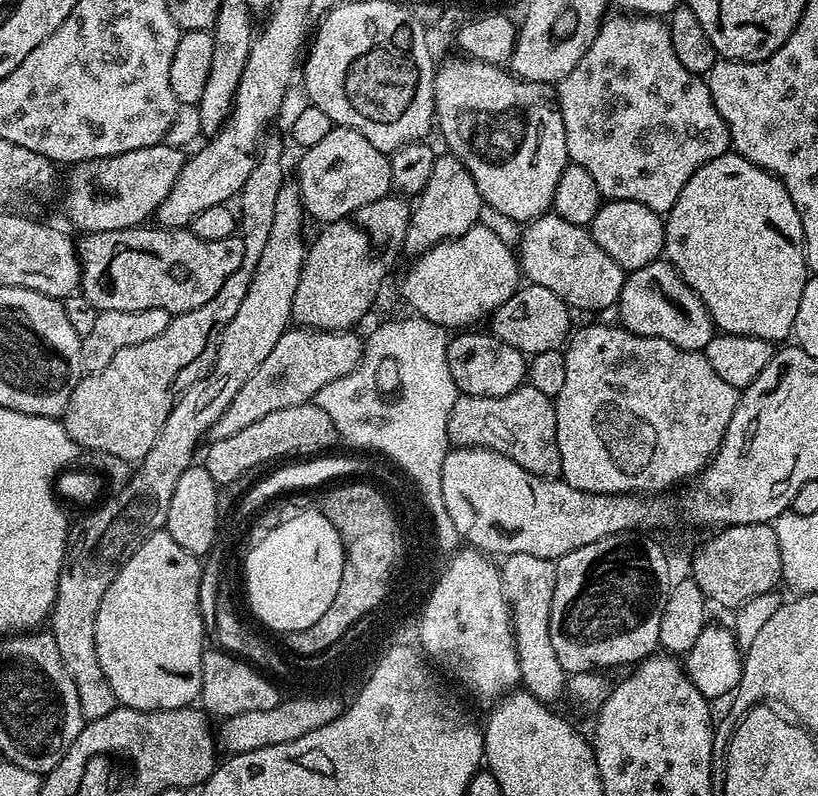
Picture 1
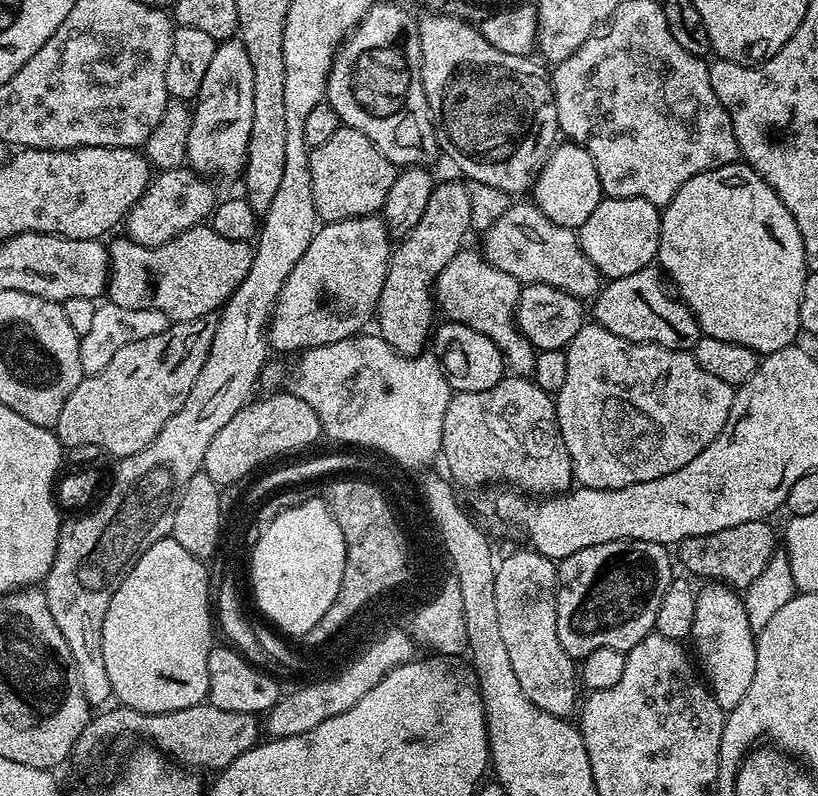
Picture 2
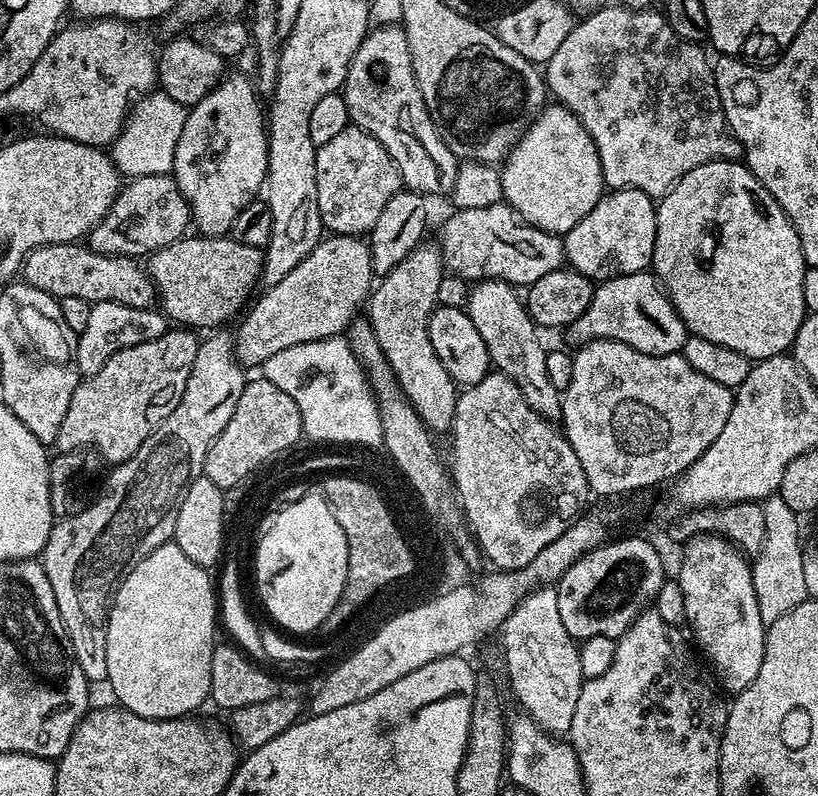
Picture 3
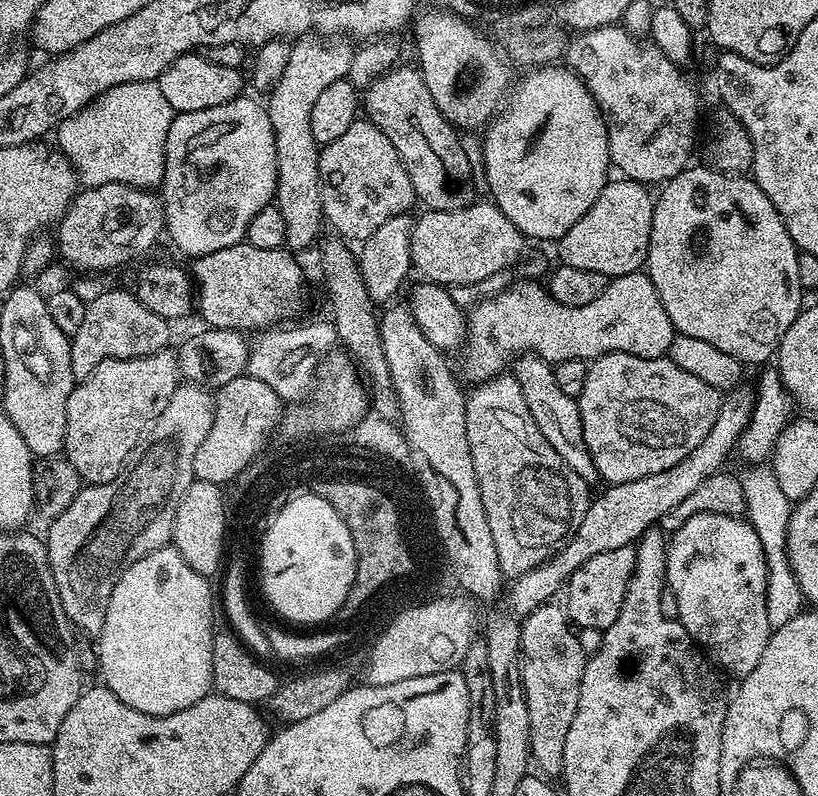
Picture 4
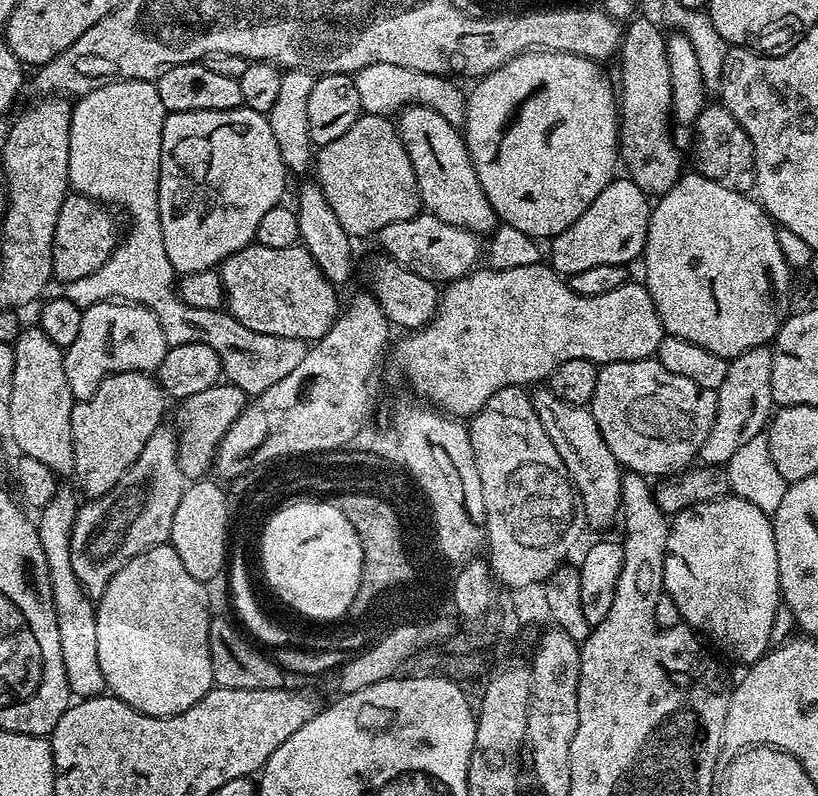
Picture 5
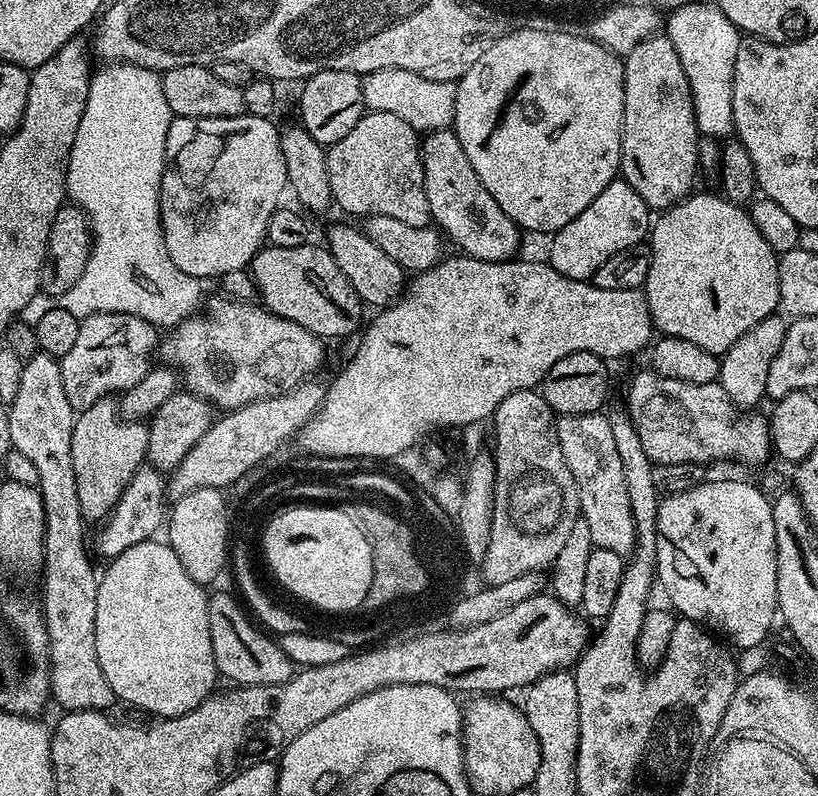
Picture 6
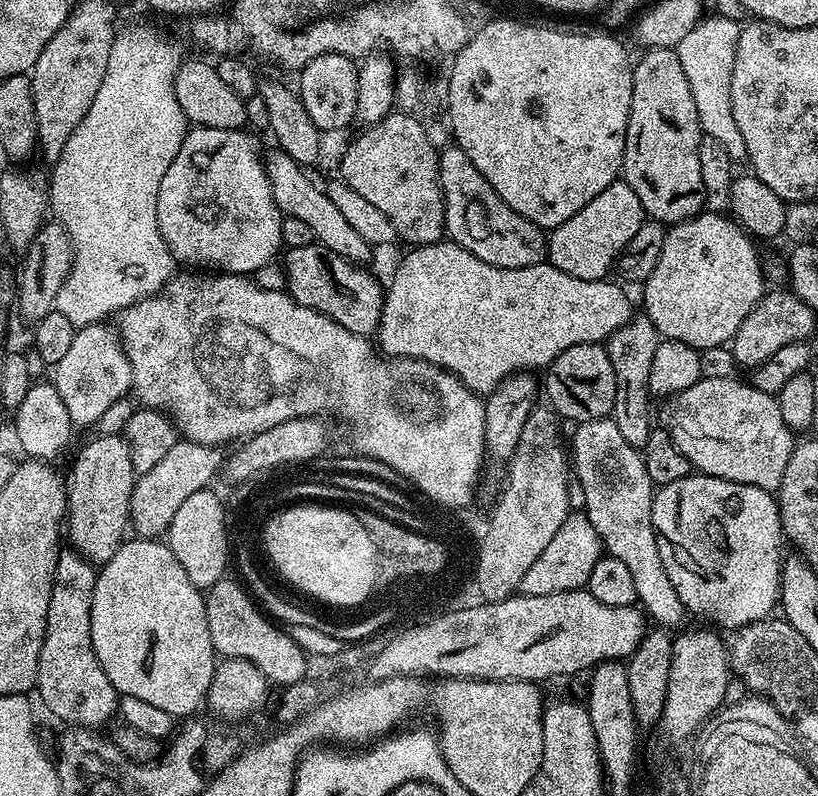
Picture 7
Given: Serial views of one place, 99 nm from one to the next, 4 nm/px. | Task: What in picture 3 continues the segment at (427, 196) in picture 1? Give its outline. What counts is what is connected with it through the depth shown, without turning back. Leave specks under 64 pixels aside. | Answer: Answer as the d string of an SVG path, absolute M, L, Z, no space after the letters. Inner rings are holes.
M421 243L398 266L379 277L366 301L366 319L372 323L378 346L386 354L400 384L400 390L422 418L425 428L433 433L447 433L456 413L458 385L446 374L446 366L438 362L438 354L430 342L428 320L438 307L436 295L444 284L446 269L435 243Z

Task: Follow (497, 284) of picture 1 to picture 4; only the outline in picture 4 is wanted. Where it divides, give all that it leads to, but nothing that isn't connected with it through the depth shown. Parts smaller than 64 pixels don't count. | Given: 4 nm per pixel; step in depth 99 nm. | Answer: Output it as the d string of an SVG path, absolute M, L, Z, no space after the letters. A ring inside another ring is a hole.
M524 354L515 361L515 364L514 375L518 386L522 386L526 410L530 410L530 418L534 418L538 430L542 430L542 438L546 438L546 442L550 442L550 446L554 446L554 450L562 454L566 466L570 466L570 470L574 470L578 478L582 478L590 486L595 485L598 480L596 467L594 458L590 458L590 450L586 450L577 397L562 394L553 365L545 362L540 356Z

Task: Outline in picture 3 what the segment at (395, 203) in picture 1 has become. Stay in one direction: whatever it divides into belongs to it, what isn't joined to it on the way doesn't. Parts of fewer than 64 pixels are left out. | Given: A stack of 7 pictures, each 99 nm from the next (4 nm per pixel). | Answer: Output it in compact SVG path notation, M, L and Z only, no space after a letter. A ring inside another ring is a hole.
M325 235L282 282L267 285L265 292L255 297L256 305L254 300L243 313L240 326L234 330L236 359L244 366L263 366L266 358L278 354L278 350L347 333L348 325L357 319L359 312L356 311L365 307L373 287L368 240L358 236Z

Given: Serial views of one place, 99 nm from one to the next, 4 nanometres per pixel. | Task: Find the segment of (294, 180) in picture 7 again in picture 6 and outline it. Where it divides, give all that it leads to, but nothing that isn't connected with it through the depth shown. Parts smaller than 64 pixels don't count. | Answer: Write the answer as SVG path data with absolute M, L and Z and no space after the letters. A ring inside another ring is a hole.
M336 224L328 232L326 241L328 253L334 258L338 270L346 274L346 282L354 286L358 298L372 310L379 310L395 304L404 295L406 287L406 273L394 258L386 255L386 250L374 246L370 238L359 227L351 228L348 224Z

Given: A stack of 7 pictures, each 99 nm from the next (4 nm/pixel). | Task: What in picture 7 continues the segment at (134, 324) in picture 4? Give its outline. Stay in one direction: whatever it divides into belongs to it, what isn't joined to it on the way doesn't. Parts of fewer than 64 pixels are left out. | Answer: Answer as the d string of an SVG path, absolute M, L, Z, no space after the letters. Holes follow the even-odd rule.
M107 323L91 324L78 328L74 334L74 343L62 362L54 365L54 383L66 414L70 414L73 425L88 424L95 426L98 418L114 402L127 397L132 392L132 371L130 358L126 358L124 344L115 327L107 328Z

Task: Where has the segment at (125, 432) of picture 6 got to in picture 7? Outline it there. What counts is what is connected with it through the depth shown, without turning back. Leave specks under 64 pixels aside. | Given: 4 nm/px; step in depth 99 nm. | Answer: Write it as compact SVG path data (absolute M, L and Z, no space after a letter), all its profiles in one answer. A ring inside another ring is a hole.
M96 434L92 438L77 450L72 460L72 473L66 476L66 536L72 539L71 547L83 560L93 566L103 566L114 558L126 539L124 531L130 528L130 494L138 473L132 465L128 441L123 435Z

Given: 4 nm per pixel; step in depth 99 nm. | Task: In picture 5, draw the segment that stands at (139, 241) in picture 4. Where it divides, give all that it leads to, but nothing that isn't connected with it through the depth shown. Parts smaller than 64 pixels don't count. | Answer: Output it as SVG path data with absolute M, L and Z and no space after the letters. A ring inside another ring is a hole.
M69 194L58 210L58 226L54 226L54 250L52 251L52 275L64 286L94 274L112 256L116 249L118 235L116 224L107 207L89 196Z

